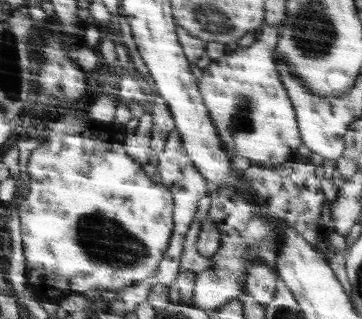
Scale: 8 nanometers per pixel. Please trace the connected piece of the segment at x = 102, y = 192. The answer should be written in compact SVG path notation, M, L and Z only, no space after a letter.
M103 127L97 131L85 131L85 133L63 133L63 135L53 135L49 137L41 147L37 147L30 155L27 163L27 173L31 185L27 198L19 206L19 219L21 225L21 237L23 238L23 252L25 255L27 283L35 291L39 301L50 299L59 301L71 294L83 294L85 291L107 290L119 291L124 287L146 280L153 275L158 263L163 259L165 251L169 247L171 235L173 235L173 194L169 192L167 186L159 183L155 184L147 178L143 172L143 167L133 161L126 154L123 145L124 135L116 132L116 129Z

